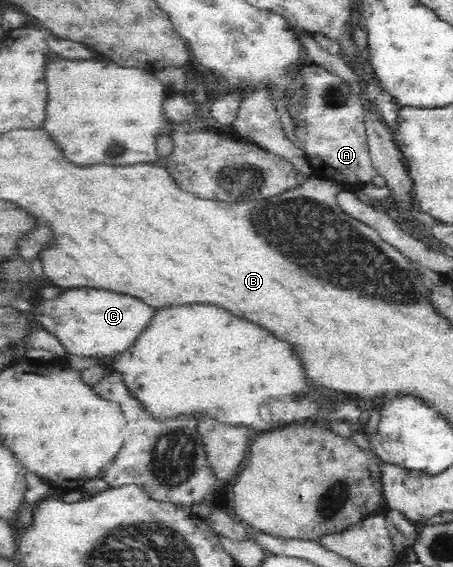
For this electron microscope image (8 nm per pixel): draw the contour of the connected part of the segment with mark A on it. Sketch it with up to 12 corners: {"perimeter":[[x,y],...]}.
{"perimeter":[[327,68],[289,111],[313,176],[387,186],[362,97]]}

